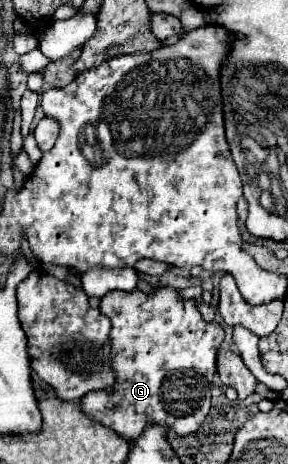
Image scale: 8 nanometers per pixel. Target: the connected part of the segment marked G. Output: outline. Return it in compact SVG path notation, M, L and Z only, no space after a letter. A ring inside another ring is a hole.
M155 288L151 294L145 294L141 290L109 292L101 298L99 310L111 320L113 326L111 354L117 382L111 390L91 392L83 396L83 410L97 422L103 422L105 426L117 430L117 434L127 440L137 438L151 422L165 422L179 436L195 432L211 408L211 382L215 374L215 358L223 342L223 328L217 322L205 322L193 300L185 300L173 288Z

